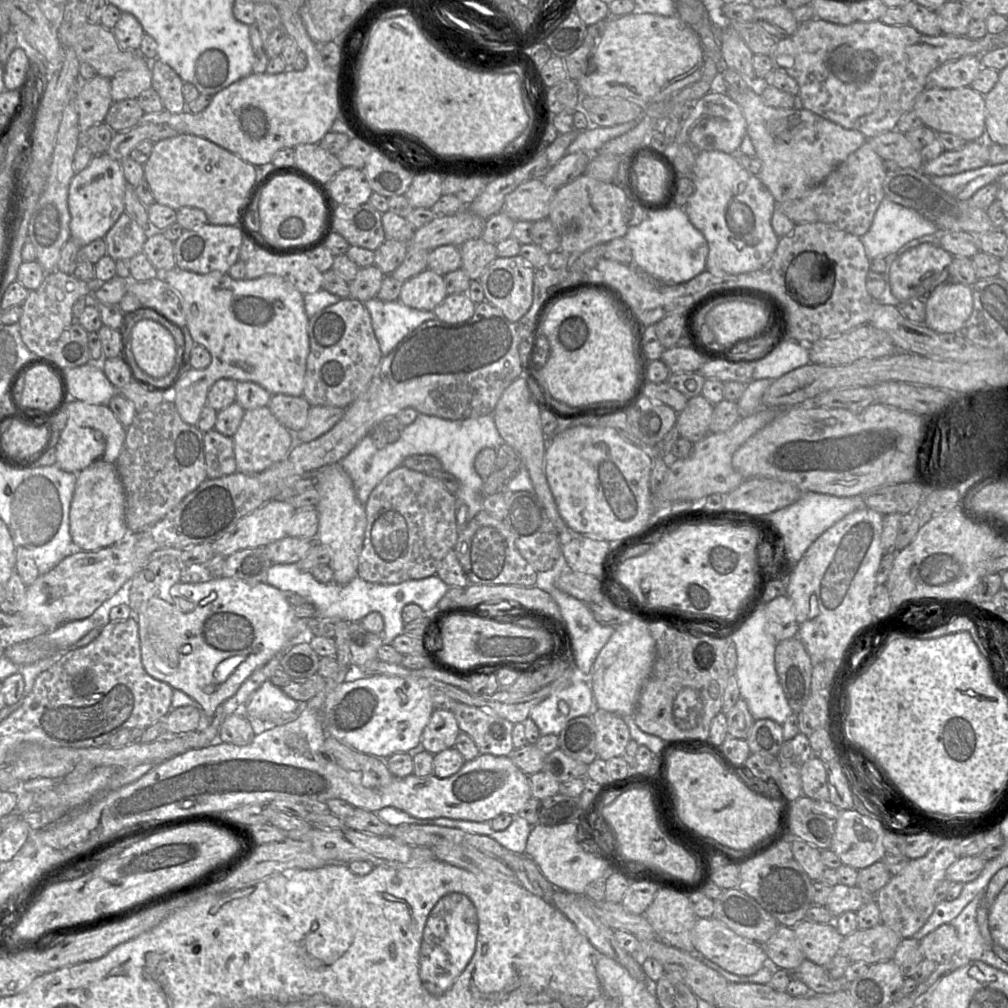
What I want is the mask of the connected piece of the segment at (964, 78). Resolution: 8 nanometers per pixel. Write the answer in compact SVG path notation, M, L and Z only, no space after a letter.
M966 55L948 61L927 76L927 87L953 89L968 87L982 68L980 55Z

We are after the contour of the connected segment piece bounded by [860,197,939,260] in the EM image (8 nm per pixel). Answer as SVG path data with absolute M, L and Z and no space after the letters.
M884 197L871 227L860 240L871 260L896 253L909 241L925 235L939 235L939 231L917 211Z

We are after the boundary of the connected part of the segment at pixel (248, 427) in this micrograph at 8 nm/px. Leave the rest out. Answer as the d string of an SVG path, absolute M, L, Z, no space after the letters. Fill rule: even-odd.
M268 406L246 410L232 436L237 470L243 473L259 473L282 461L296 443L295 433L281 424Z

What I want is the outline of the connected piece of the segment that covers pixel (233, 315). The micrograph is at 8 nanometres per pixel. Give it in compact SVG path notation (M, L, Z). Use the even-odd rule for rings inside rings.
M177 266L168 271L158 271L157 278L162 279L173 287L181 296L181 306L184 311L186 326L195 344L205 347L211 355L211 363L208 367L197 370L188 367L185 371L178 371L178 383L172 394L172 401L182 418L189 425L197 425L202 409L207 405L207 396L210 388L215 382L222 378L228 378L237 382L255 382L265 388L271 395L285 394L291 396L303 396L304 379L306 373L307 357L310 351L308 323L309 318L304 308L304 295L288 280L278 275L264 275L255 279L235 280L228 273L210 272L208 274L198 274L178 268Z

